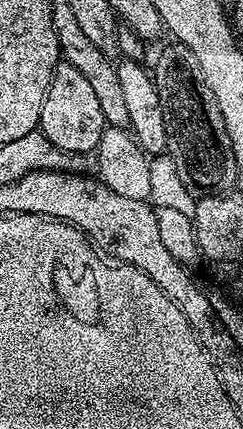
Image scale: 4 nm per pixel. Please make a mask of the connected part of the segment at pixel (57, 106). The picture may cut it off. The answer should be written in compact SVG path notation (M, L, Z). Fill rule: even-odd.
M67 63L57 65L56 72L52 74L52 82L48 84L48 94L42 103L39 132L44 133L61 154L91 154L102 139L105 128L106 122L98 103L98 95L94 95L90 83L86 83L86 79L74 66Z

